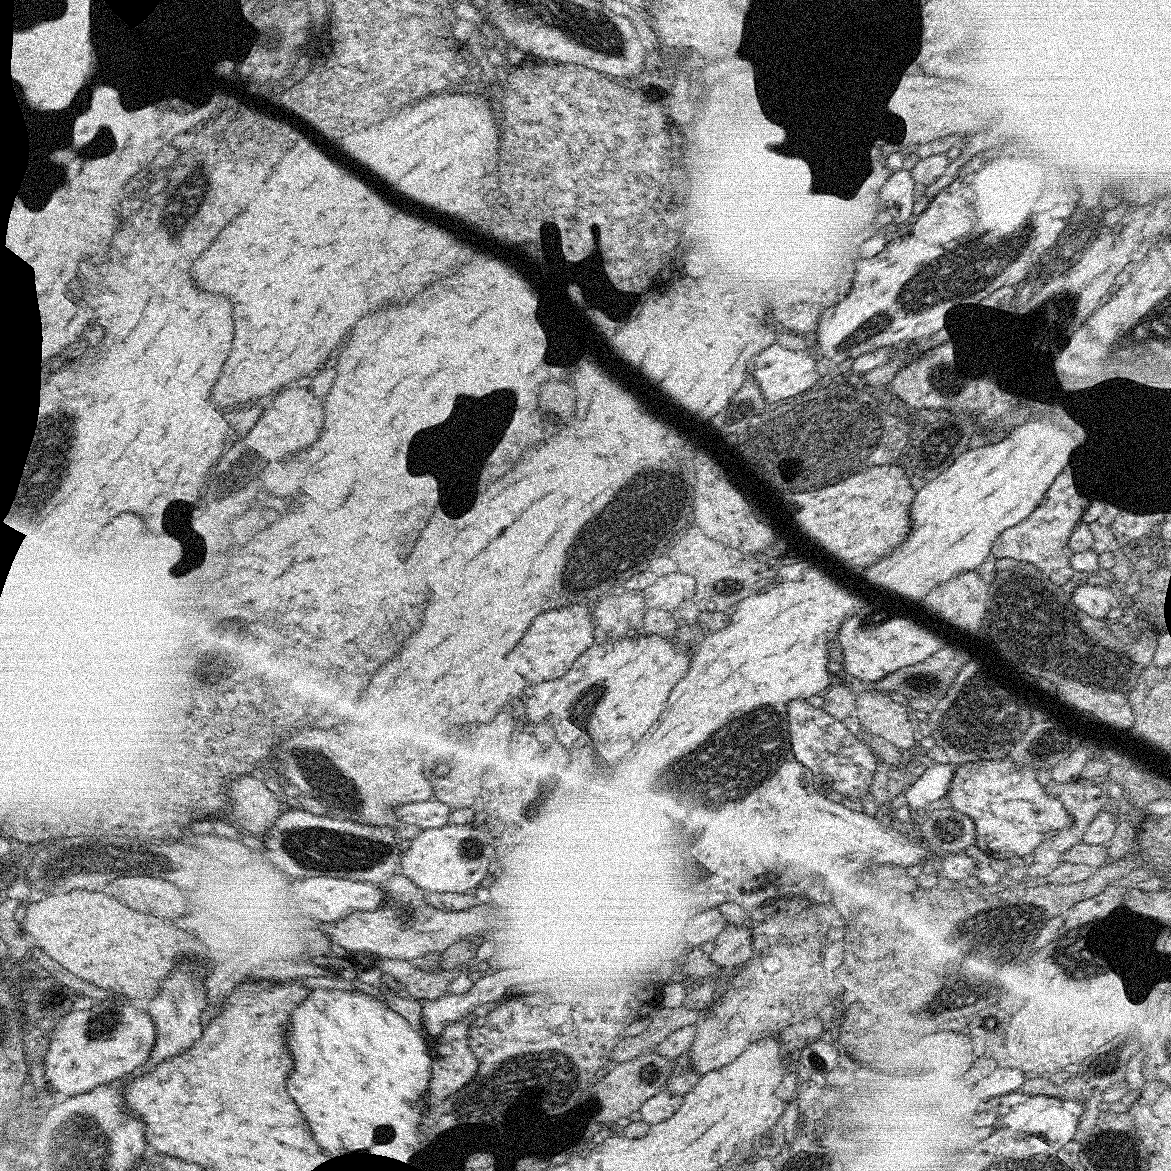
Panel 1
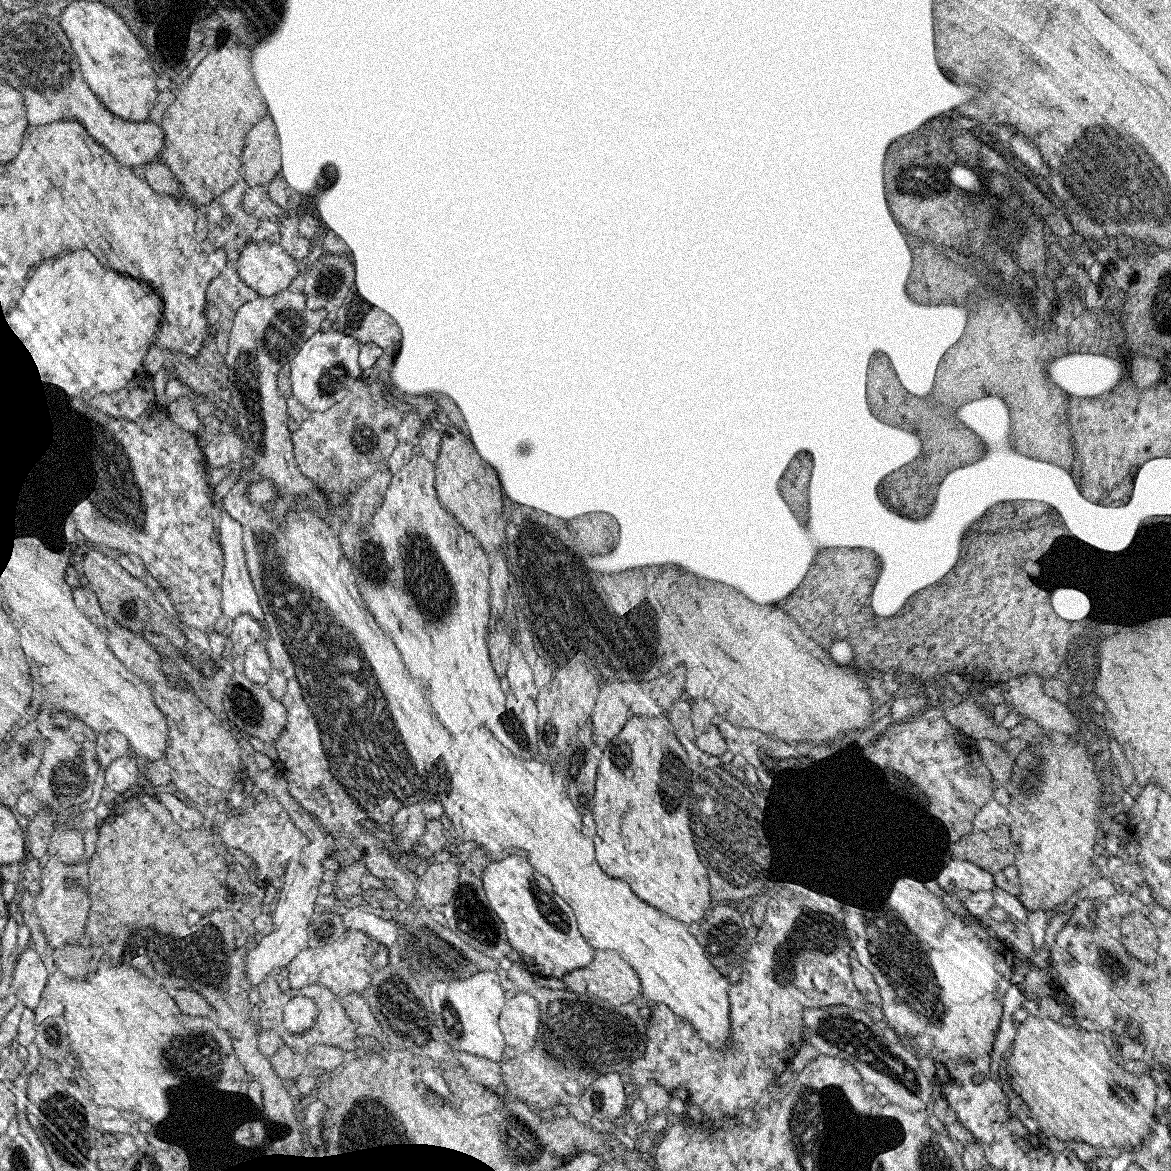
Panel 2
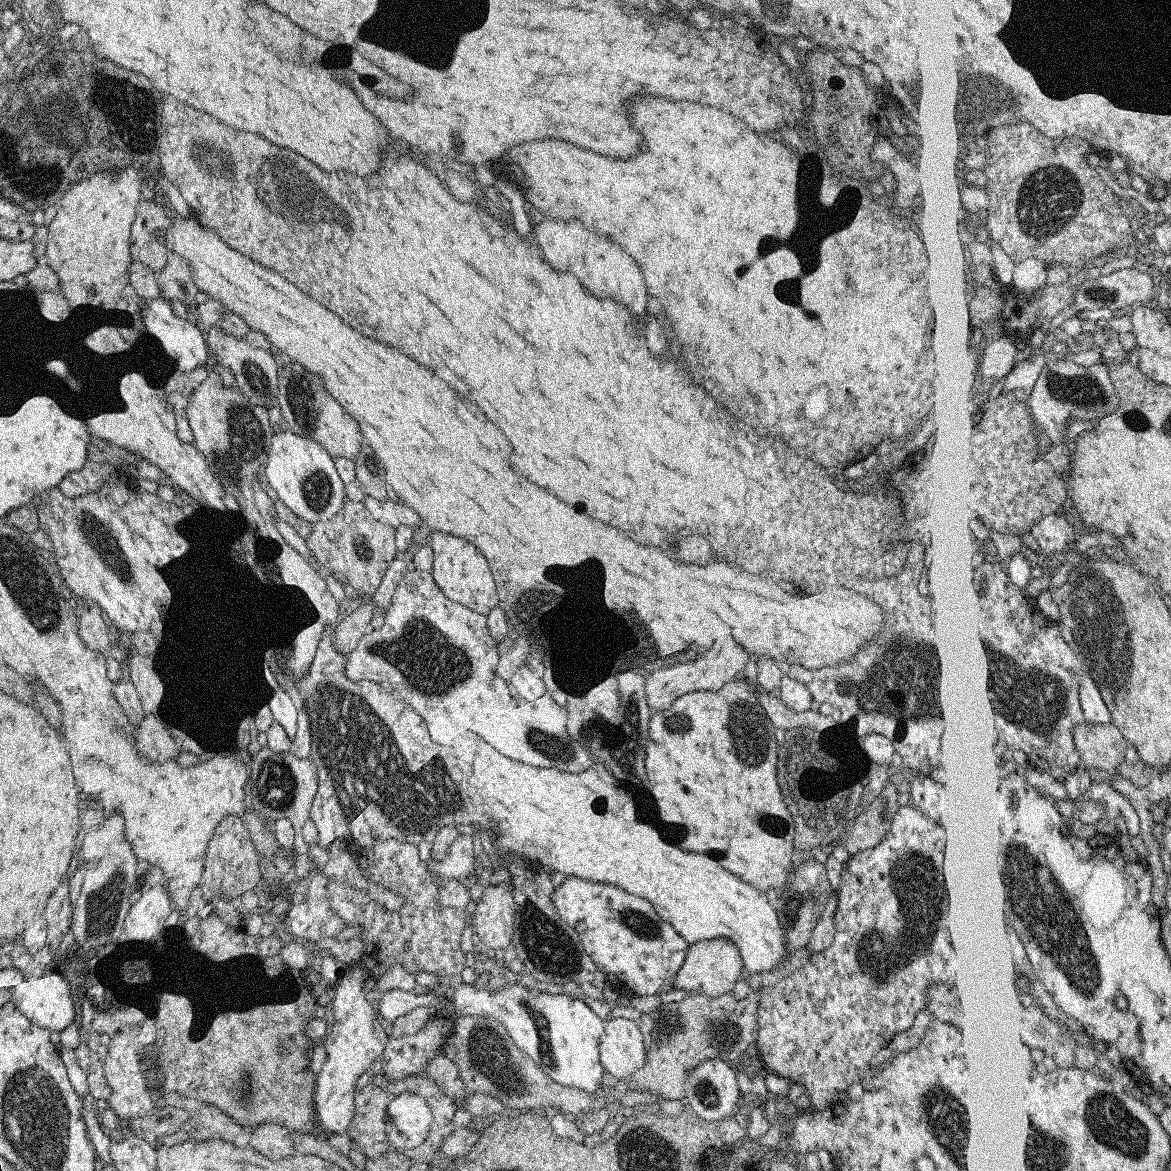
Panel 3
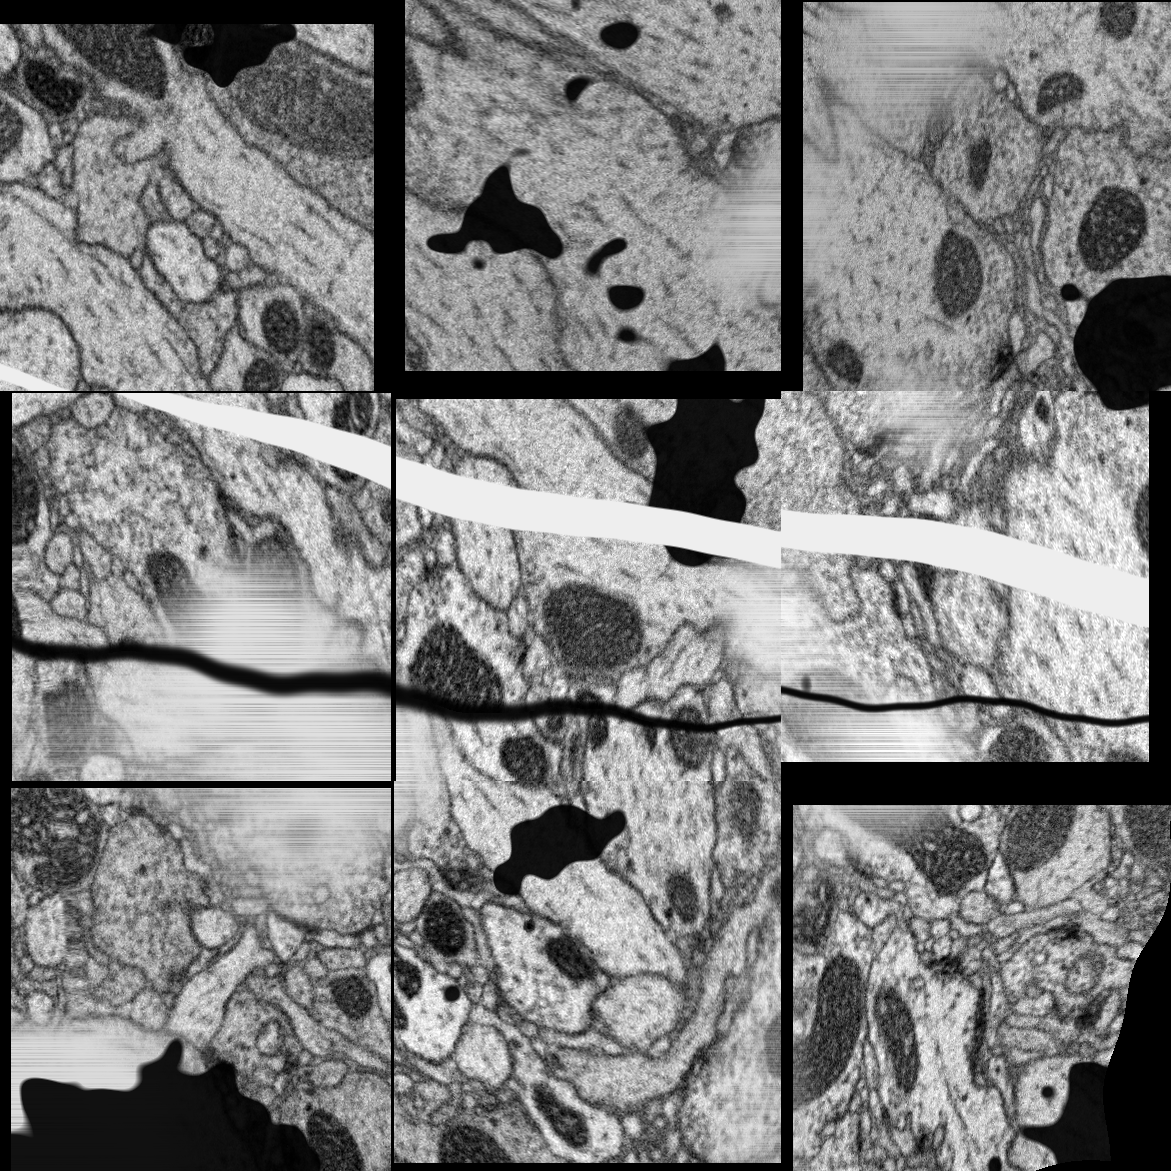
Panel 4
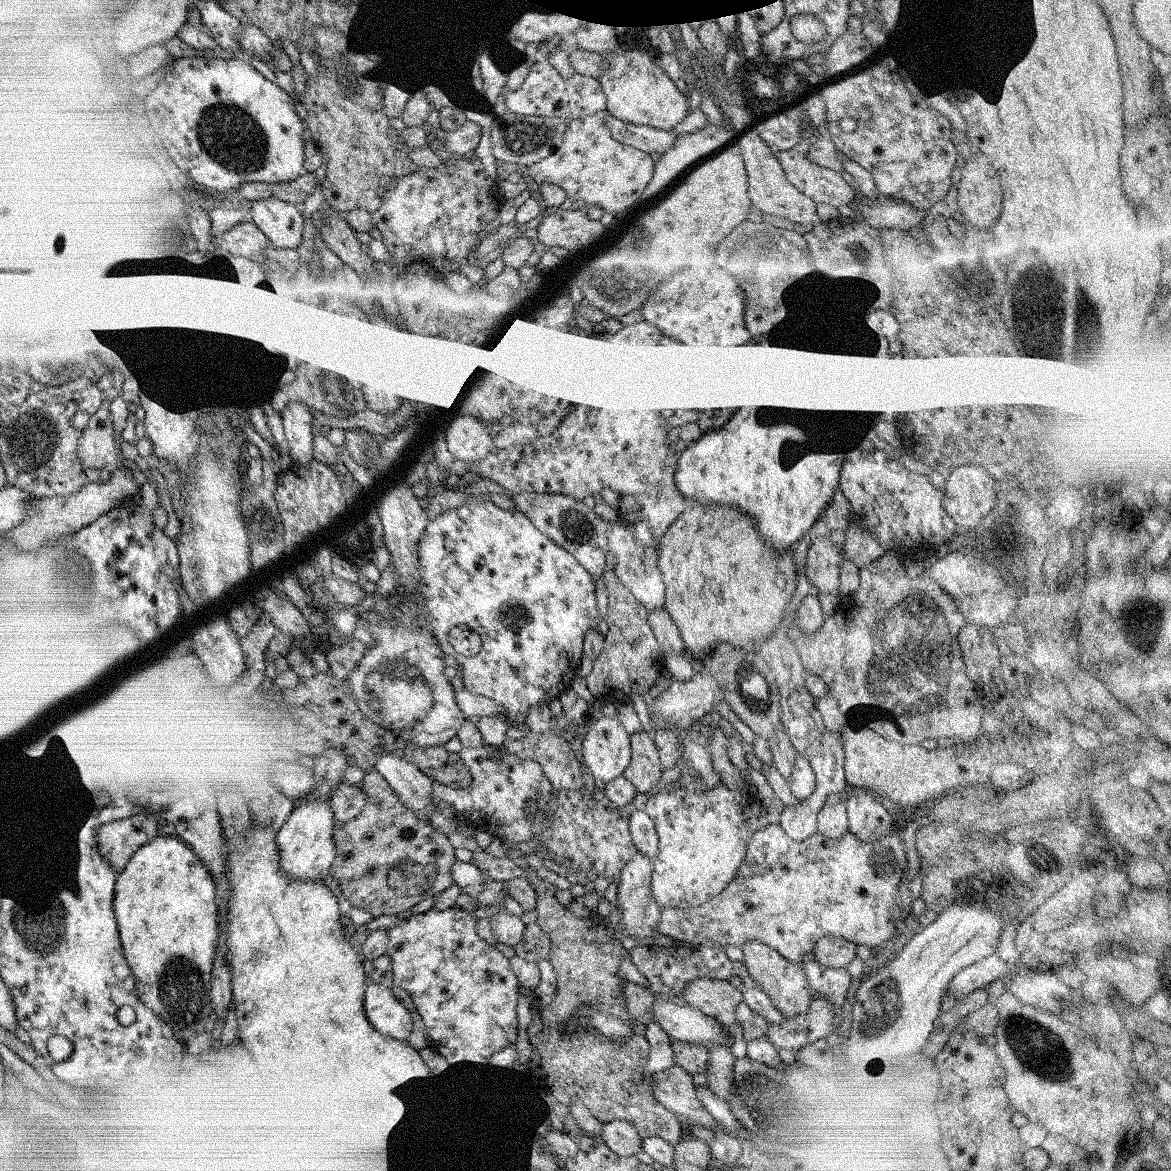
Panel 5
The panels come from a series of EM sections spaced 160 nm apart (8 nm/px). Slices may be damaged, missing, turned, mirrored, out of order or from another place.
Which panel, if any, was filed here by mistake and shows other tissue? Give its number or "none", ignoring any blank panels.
5

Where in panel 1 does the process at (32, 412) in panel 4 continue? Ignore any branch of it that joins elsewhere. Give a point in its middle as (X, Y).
(359, 1057)

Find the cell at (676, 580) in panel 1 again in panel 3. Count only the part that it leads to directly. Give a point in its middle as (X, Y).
(529, 687)

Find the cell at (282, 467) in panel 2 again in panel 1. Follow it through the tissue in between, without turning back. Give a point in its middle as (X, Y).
(412, 927)

